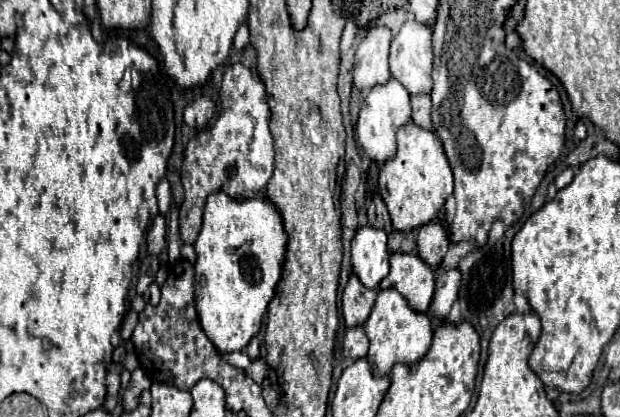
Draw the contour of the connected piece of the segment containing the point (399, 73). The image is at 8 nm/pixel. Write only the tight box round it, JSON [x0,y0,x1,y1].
[390,18,432,96]

